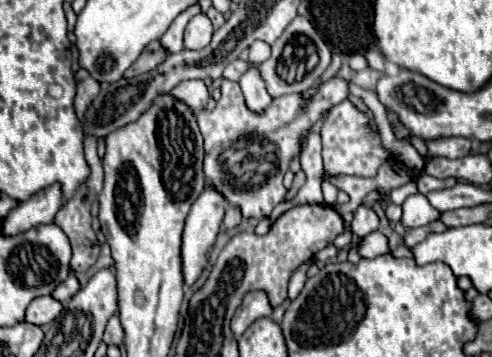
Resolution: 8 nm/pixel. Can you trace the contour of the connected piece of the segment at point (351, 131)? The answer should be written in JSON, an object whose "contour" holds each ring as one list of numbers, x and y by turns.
{"contour":[[350,100,336,104,322,124,322,158,326,174,350,174,350,176,376,176,376,170,384,160,390,160,388,152,380,144,376,130,368,128,368,118]]}

